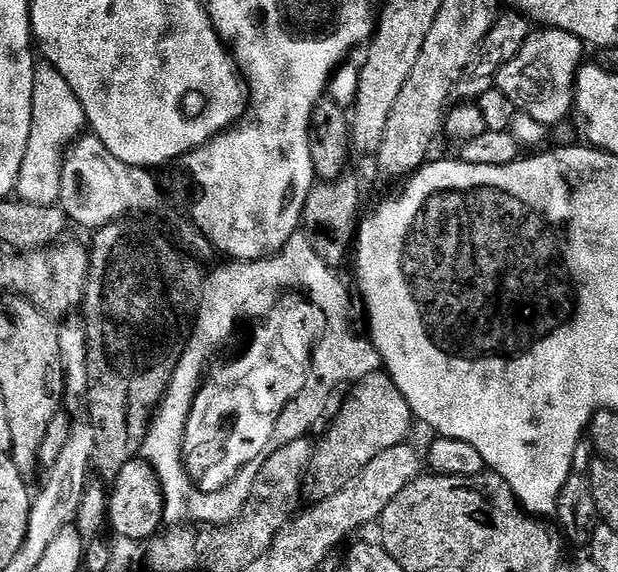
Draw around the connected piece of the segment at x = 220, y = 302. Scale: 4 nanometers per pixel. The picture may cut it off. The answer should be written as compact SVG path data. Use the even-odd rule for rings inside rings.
M294 235L284 248L269 258L250 262L232 260L224 264L226 265L216 269L211 275L209 273L202 281L201 304L195 314L185 352L177 362L169 388L154 413L148 436L142 445L140 456L153 467L161 480L165 496L164 522L170 526L194 524L194 514L198 514L198 524L226 525L242 514L243 506L247 503L244 498L242 502L226 502L226 506L222 506L222 514L214 514L214 502L210 502L205 494L198 494L198 498L170 498L170 490L178 494L182 486L188 486L188 482L176 478L176 472L180 472L176 460L190 419L192 404L200 389L202 372L206 363L231 338L236 326L250 320L261 321L268 315L270 308L287 293L304 295L314 306L324 310L324 333L311 349L310 377L307 377L304 389L285 406L286 418L278 423L278 434L274 436L274 452L291 444L293 440L305 437L310 432L308 430L323 419L326 399L336 385L340 382L353 384L364 376L379 373L383 367L379 350L371 339L364 336L358 338L348 327L336 324L345 320L346 311L350 308L348 290L338 278L338 272L313 252L305 235ZM168 472L172 478L168 478ZM178 502L194 502L194 514L190 514L190 506L186 506L186 514L170 514L170 510L182 510Z

